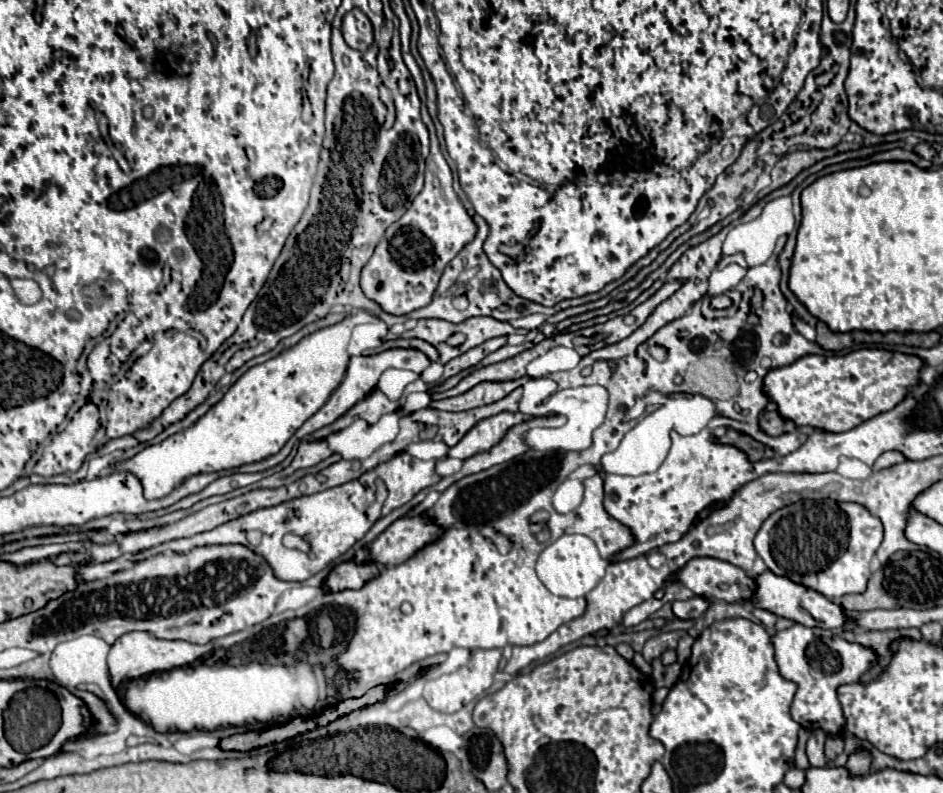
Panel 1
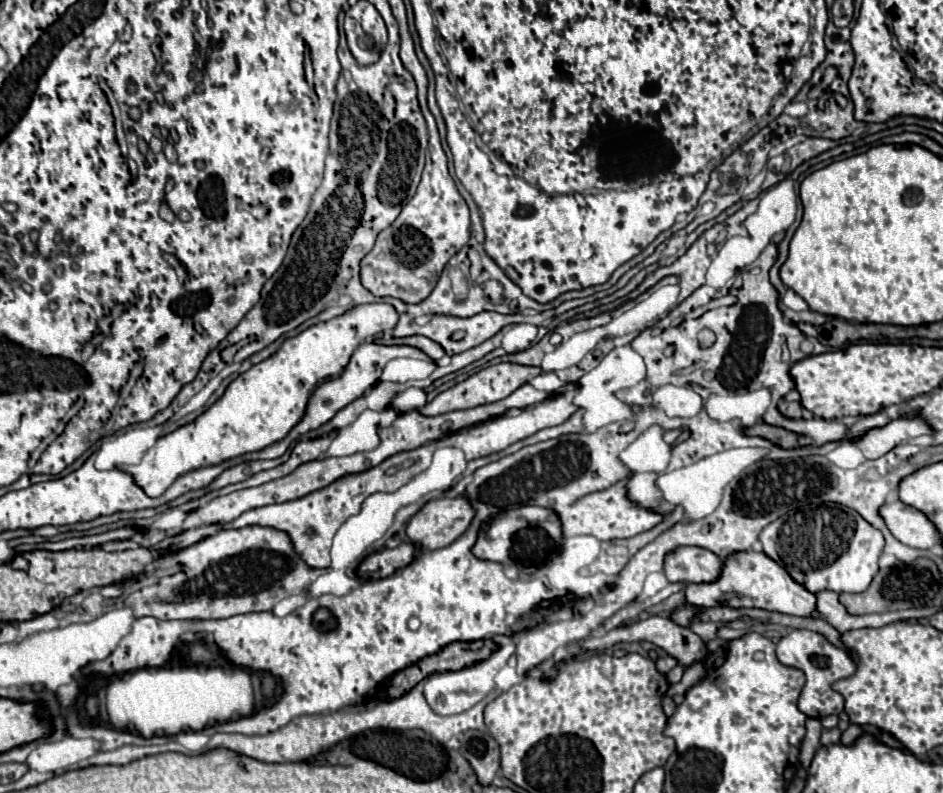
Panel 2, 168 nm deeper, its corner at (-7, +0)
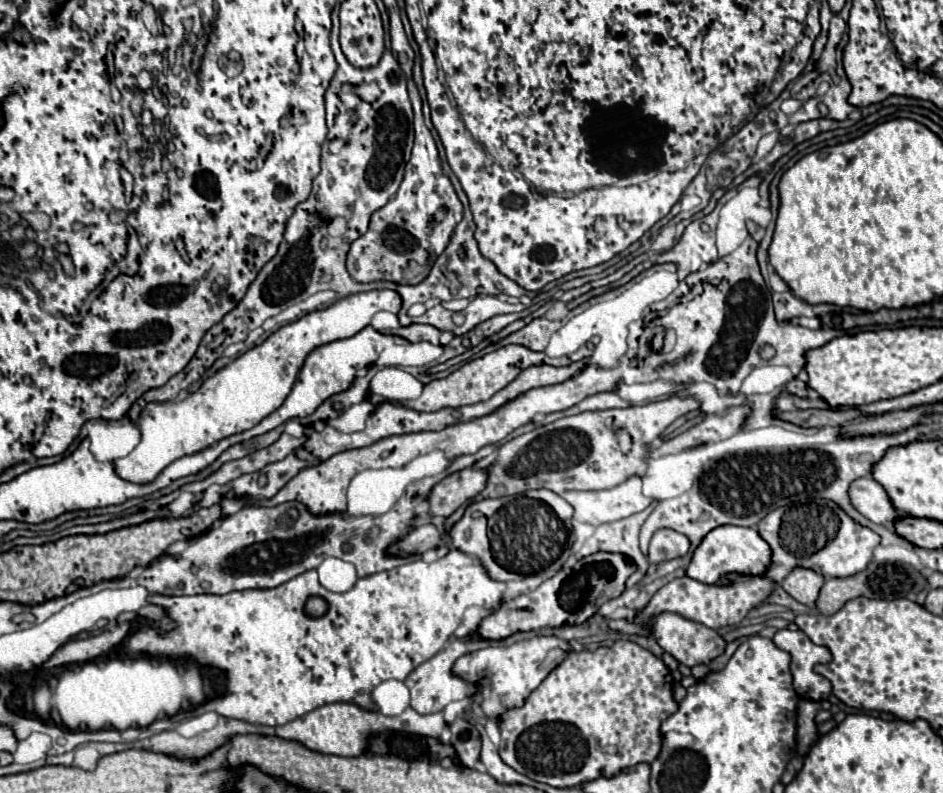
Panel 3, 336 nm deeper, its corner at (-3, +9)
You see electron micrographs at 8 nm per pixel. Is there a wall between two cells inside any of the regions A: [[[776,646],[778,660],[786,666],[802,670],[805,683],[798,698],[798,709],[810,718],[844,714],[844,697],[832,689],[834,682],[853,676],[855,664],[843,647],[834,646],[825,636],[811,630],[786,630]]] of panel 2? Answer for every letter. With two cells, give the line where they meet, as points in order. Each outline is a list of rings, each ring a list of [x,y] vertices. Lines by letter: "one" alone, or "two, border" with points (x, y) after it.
A: one

